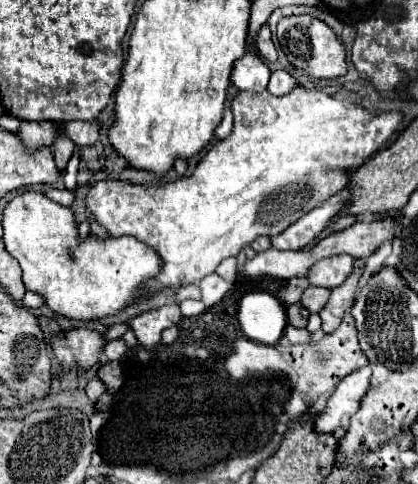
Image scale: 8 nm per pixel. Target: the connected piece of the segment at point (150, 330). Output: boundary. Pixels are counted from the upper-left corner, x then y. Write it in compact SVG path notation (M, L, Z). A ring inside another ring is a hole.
M167 304L167 306L153 308L149 312L137 314L125 324L135 334L139 346L155 348L161 342L161 332L169 326L179 324L179 320L181 320L179 304Z

